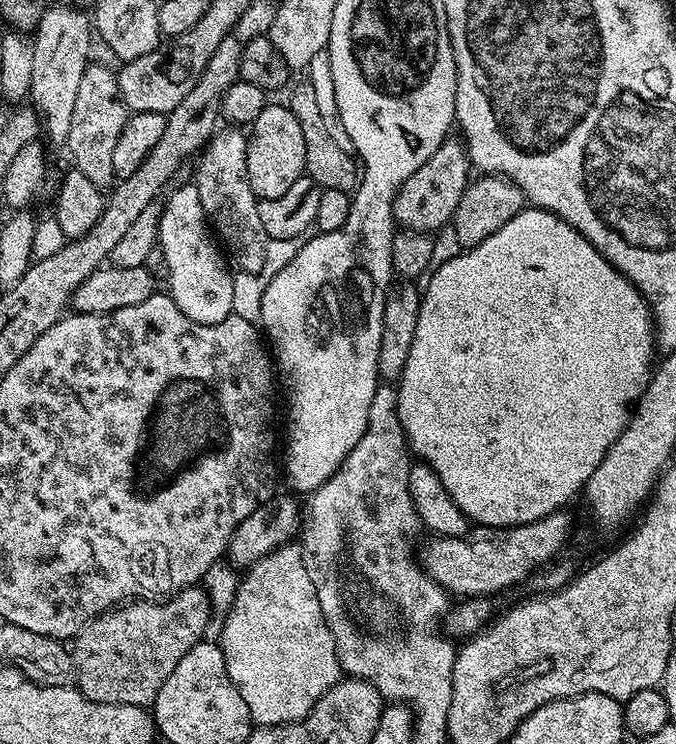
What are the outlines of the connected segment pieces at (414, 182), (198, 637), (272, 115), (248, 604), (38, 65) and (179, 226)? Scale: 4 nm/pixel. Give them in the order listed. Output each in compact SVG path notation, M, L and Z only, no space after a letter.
M449 138L440 145L440 149L396 192L392 203L392 219L401 229L410 232L427 232L436 234L440 227L451 221L454 210L458 210L458 202L462 202L462 194L468 189L470 183L470 161L468 149L459 139Z
M189 586L180 589L171 598L165 599L163 602L153 602L148 598L136 598L131 602L125 602L115 608L109 608L102 615L96 616L90 621L84 629L74 638L74 645L70 655L72 657L72 671L74 673L75 687L80 689L86 698L90 698L94 702L106 702L107 704L125 704L126 706L138 706L139 708L148 708L155 705L158 698L158 690L162 690L162 682L166 682L166 678L170 678L170 673L174 671L174 666L178 666L178 662L182 662L182 658L186 658L186 654L190 654L190 650L195 644L201 643L205 639L205 632L211 622L211 602L208 600L208 593L200 586Z
M265 103L262 114L254 118L247 137L246 170L257 200L279 198L294 186L294 182L298 182L300 176L305 175L306 142L302 139L302 126L298 126L298 118L294 118L283 103Z
M299 543L281 545L257 559L244 573L218 641L224 650L226 670L257 725L290 724L307 716L341 679L336 643L324 621L322 606L318 606L316 584L310 582L310 574L306 574Z
M45 7L44 17L34 29L34 74L30 100L42 121L43 135L48 135L60 146L68 143L74 98L78 94L78 82L82 82L82 74L90 63L88 55L92 52L92 40L94 41L93 21L89 13L87 16L76 8Z
M188 182L174 189L162 204L158 248L161 253L164 251L164 264L169 268L167 291L186 318L199 324L217 324L233 315L233 273L227 272L229 261L210 231L195 183Z

